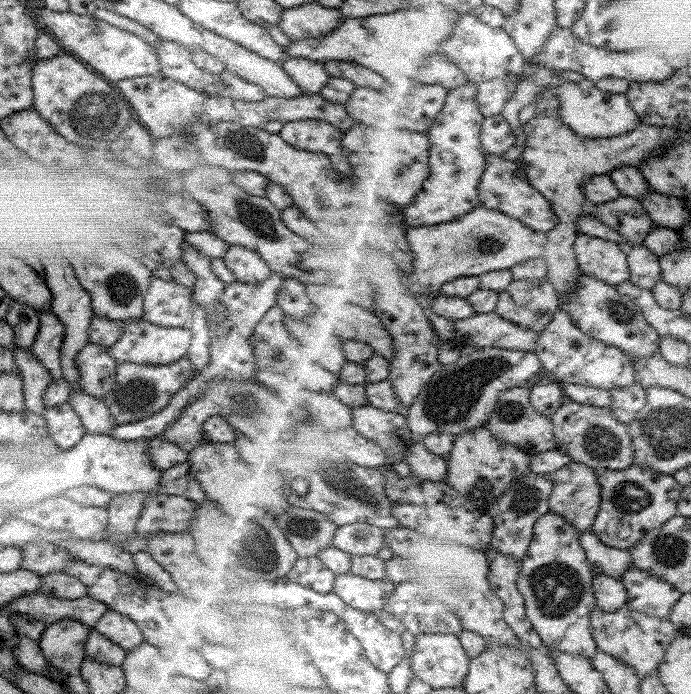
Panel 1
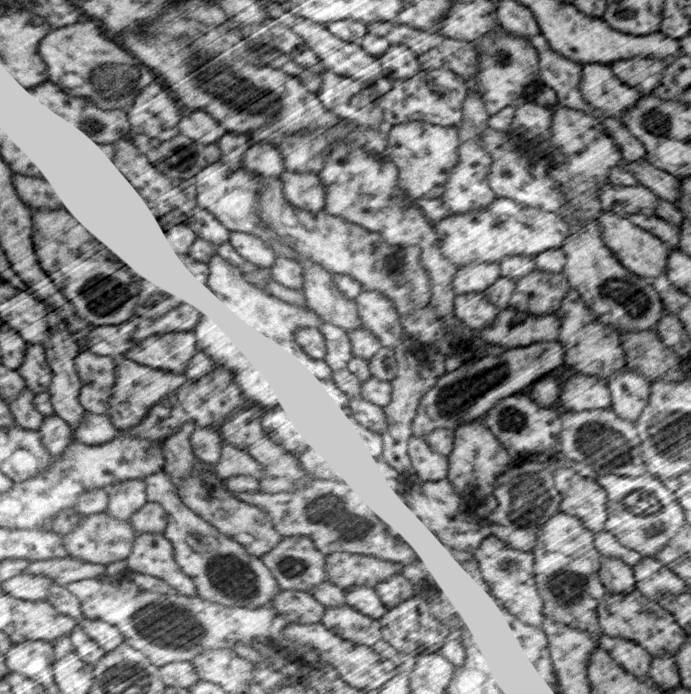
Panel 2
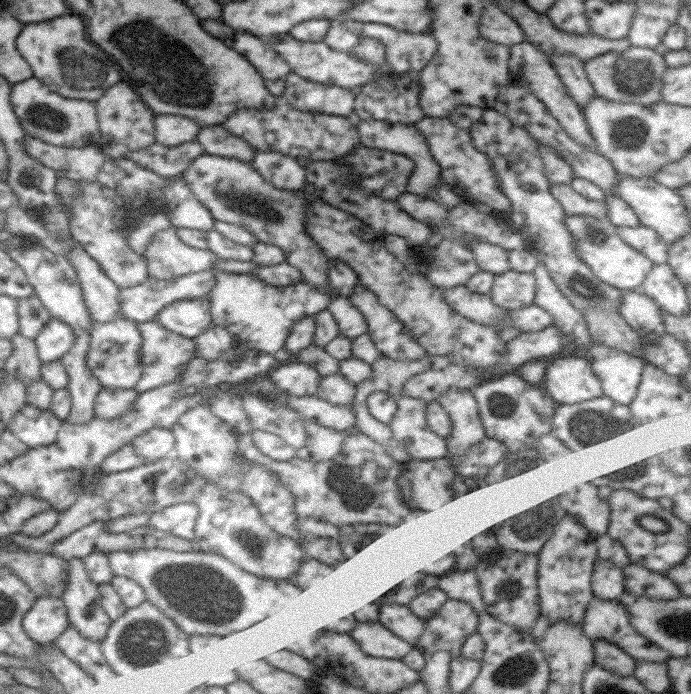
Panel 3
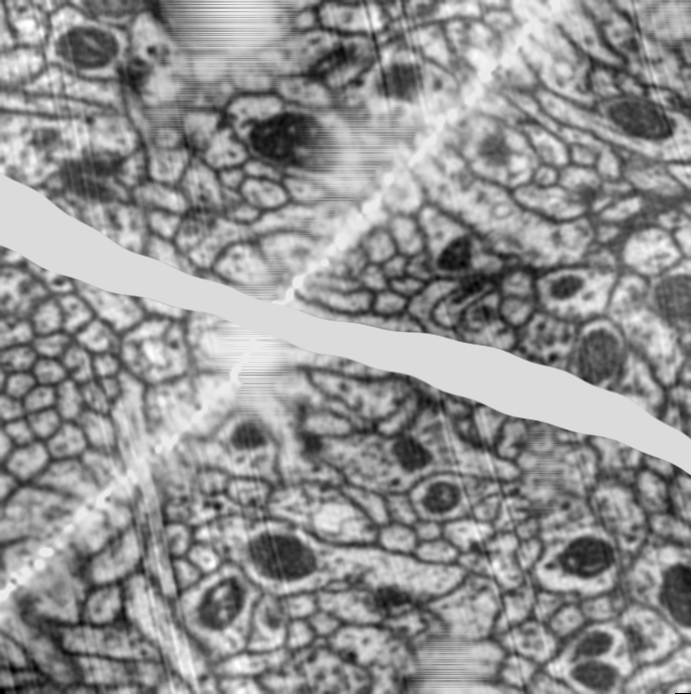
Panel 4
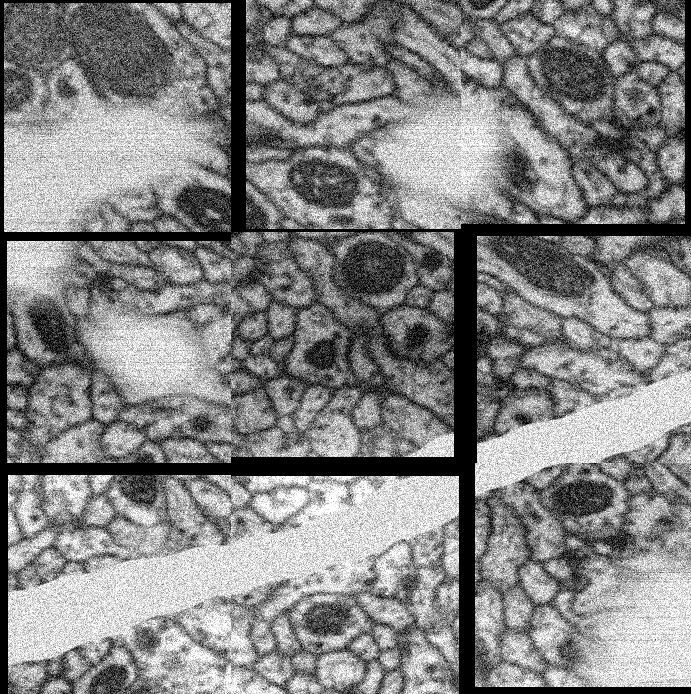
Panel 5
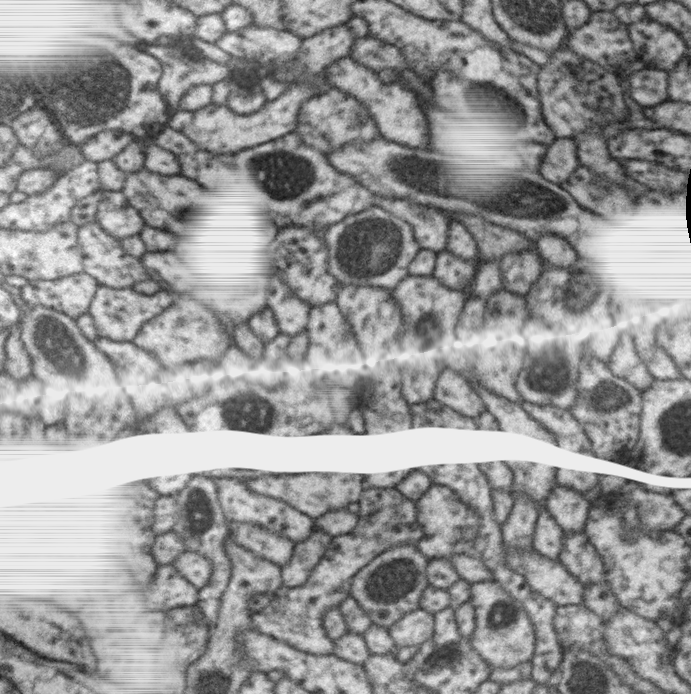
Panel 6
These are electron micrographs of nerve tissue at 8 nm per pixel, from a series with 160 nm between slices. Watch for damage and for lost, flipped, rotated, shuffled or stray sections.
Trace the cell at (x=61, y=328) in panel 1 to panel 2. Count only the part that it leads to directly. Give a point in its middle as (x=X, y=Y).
(x=37, y=374)

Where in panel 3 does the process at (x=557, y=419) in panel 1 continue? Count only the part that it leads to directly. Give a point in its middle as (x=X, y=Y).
(x=598, y=431)

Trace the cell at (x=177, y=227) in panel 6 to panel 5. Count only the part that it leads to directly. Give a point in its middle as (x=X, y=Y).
(x=182, y=188)

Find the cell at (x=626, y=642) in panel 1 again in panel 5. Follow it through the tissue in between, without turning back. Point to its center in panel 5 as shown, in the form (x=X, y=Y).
(x=518, y=609)

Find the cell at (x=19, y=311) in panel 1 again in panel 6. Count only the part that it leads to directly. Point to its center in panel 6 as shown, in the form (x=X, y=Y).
(x=19, y=362)

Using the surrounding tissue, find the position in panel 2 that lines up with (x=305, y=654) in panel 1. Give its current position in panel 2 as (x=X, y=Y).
(x=284, y=680)

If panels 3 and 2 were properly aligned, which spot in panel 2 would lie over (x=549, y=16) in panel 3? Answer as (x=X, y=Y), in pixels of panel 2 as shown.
(x=576, y=6)

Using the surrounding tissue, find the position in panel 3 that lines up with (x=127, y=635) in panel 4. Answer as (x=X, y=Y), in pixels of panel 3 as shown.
(x=57, y=653)

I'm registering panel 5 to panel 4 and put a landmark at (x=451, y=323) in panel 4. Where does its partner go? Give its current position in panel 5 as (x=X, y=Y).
(x=304, y=423)

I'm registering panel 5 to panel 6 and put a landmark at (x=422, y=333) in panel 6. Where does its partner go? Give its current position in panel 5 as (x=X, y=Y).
(x=407, y=350)

